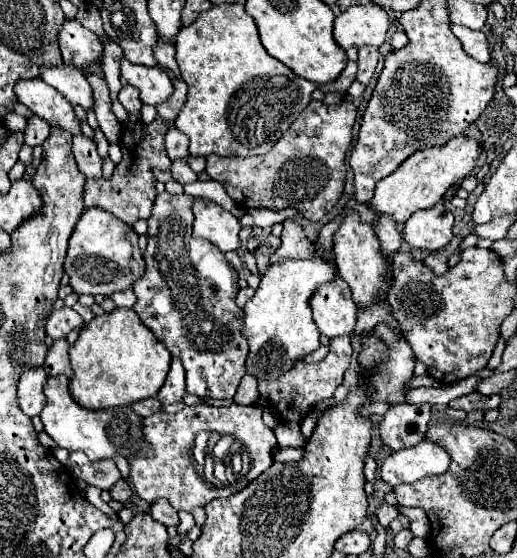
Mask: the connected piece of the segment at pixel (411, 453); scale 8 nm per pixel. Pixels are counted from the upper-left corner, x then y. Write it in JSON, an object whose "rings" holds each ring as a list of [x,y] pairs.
{"rings":[[[424,439],[414,447],[406,447],[388,455],[380,467],[380,479],[396,487],[400,483],[414,483],[422,477],[442,475],[450,467],[450,455],[438,443]]]}

